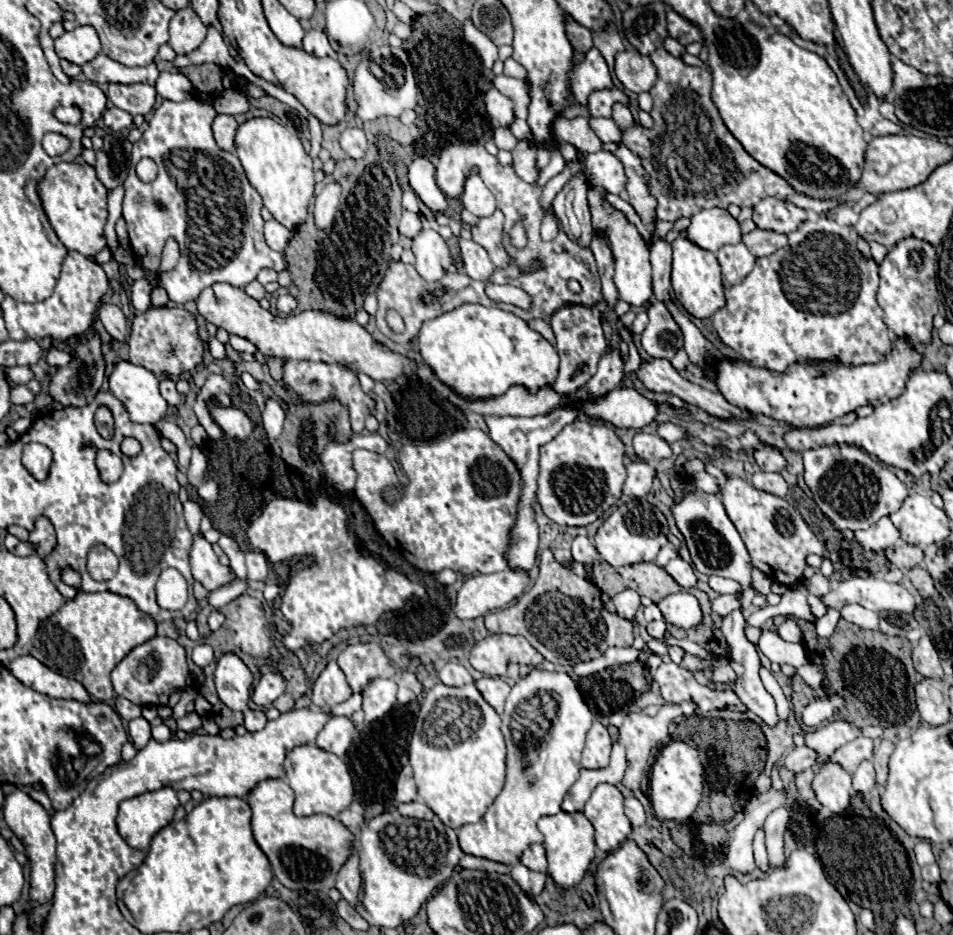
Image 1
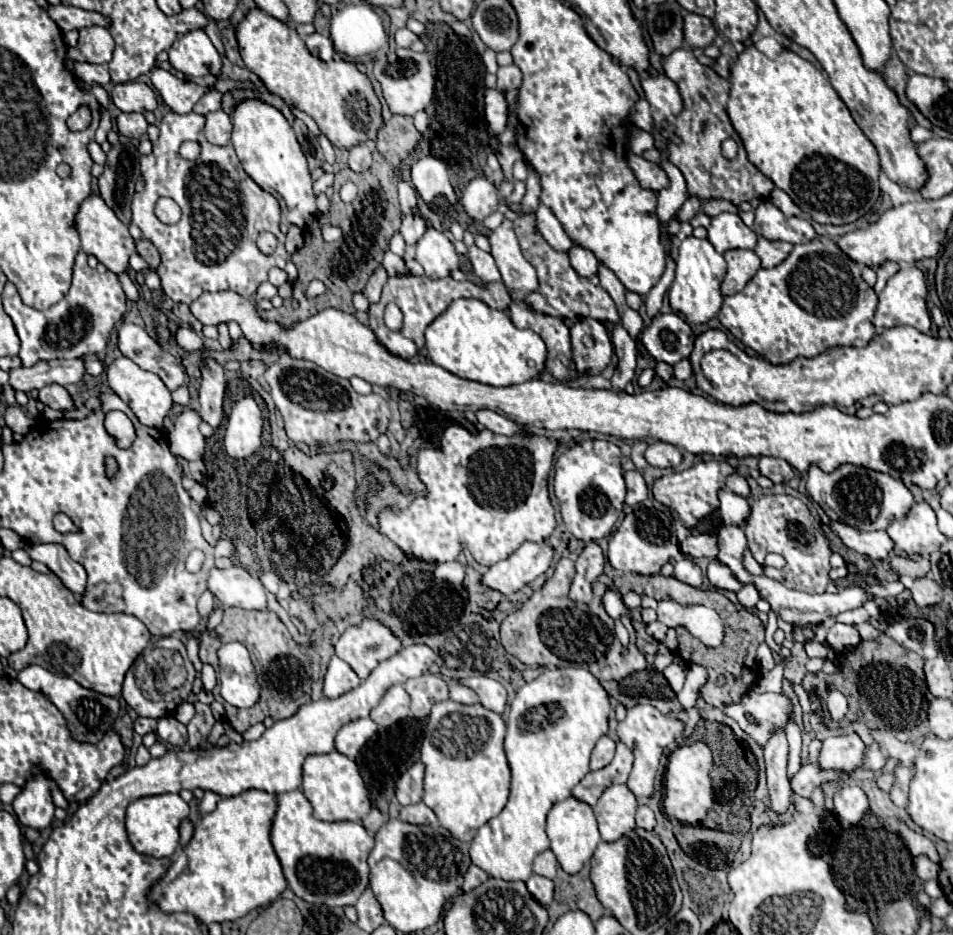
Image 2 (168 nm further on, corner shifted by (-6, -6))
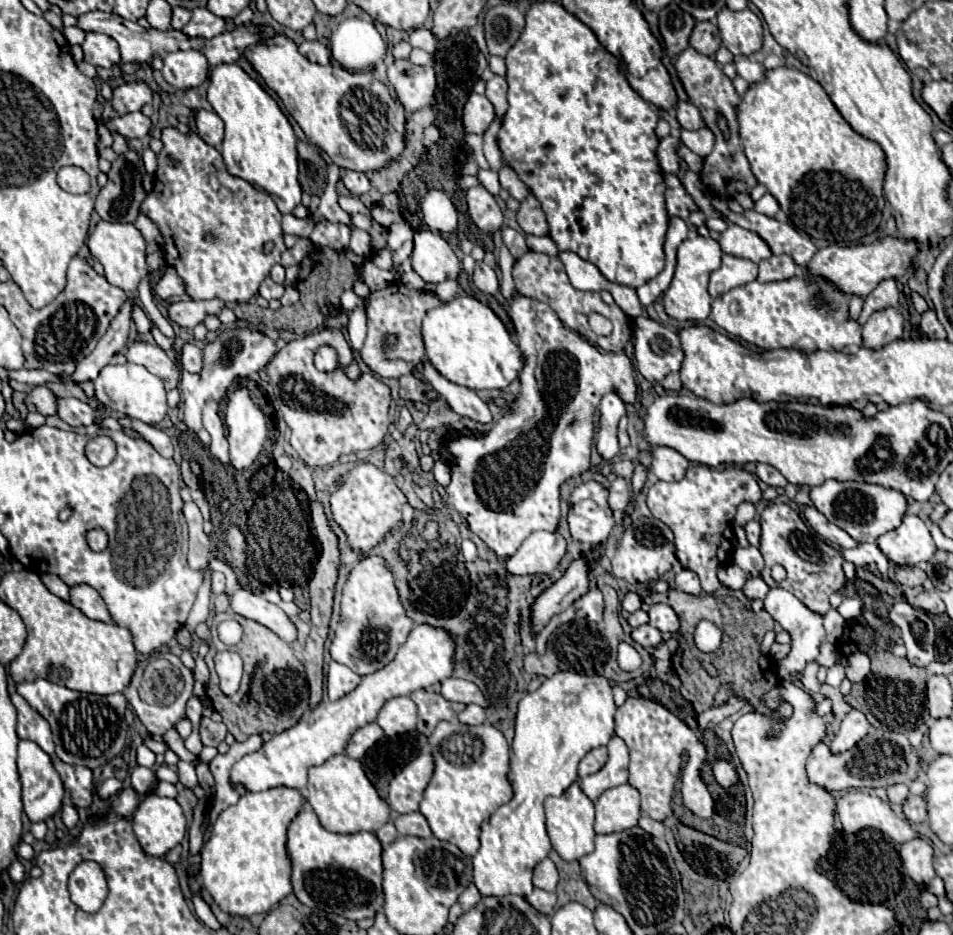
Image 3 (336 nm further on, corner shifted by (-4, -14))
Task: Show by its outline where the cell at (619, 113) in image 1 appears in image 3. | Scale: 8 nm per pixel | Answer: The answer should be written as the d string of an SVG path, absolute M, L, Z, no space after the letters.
M664 137L660 139L660 145L658 145L658 159L660 159L660 165L664 169L664 173L678 173L680 171L680 155L678 155L678 149L680 149L682 141L680 137Z

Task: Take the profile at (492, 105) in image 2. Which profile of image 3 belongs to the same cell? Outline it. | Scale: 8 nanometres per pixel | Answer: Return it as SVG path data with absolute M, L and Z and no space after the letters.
M470 93L464 111L462 111L462 125L468 133L484 133L486 127L494 119L494 107L484 95Z

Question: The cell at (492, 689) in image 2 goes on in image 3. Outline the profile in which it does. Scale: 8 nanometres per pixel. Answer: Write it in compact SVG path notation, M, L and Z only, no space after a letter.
M456 677L442 681L440 695L448 701L458 701L458 703L466 703L466 705L468 703L476 703L480 707L488 705L484 695L480 693L480 689L472 681L464 681L464 679L456 679Z

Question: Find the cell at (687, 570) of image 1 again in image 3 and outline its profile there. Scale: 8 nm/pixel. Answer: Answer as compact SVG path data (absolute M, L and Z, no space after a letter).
M682 569L676 573L676 589L690 593L690 595L700 595L700 579L696 579L696 573L690 569Z

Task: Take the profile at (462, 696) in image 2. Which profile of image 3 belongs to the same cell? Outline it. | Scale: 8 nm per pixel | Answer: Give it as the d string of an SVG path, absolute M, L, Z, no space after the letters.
M468 705L460 715L458 715L460 723L464 725L480 725L486 721L486 713L480 705Z

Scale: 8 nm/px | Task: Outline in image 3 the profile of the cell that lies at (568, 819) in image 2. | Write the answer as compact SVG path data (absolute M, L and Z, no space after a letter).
M580 781L572 783L568 791L560 797L548 797L546 803L546 831L552 841L552 847L564 861L578 861L582 855L594 851L594 803L580 791Z

